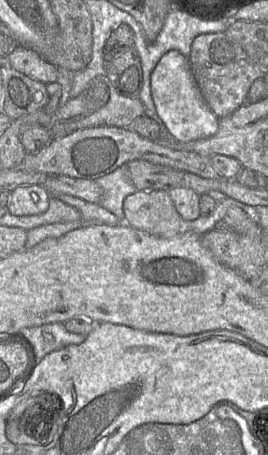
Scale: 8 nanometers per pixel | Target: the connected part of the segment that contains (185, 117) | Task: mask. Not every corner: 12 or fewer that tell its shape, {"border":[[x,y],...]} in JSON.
{"border":[[167,51],[151,73],[156,112],[176,141],[204,139],[219,119],[189,57]]}

